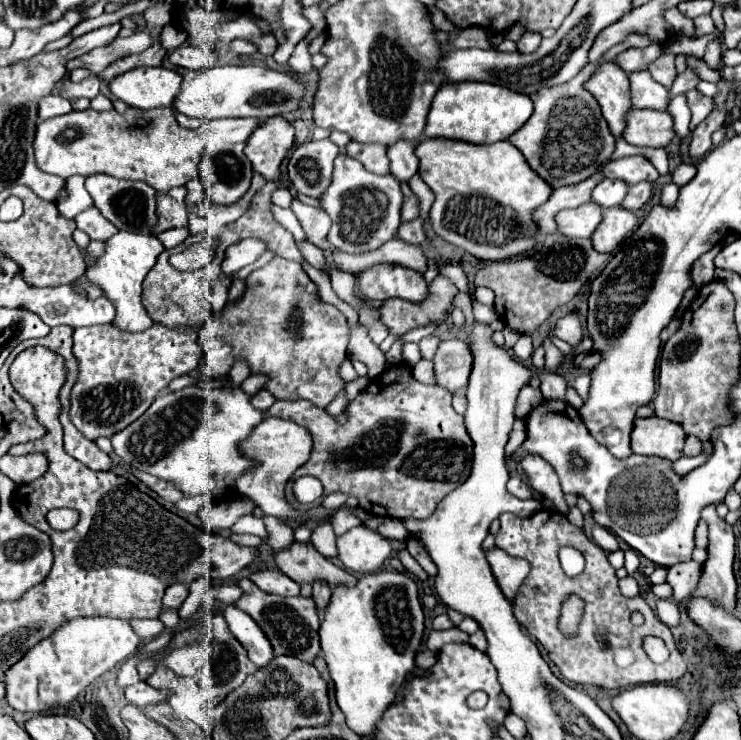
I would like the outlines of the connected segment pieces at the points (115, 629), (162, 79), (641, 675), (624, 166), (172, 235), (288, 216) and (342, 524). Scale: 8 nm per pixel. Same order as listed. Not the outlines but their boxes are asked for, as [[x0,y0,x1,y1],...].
[[5,618,141,712],[109,66,181,110],[495,510,687,688],[601,156,659,184],[157,228,189,248],[271,205,306,244],[329,506,361,538]]

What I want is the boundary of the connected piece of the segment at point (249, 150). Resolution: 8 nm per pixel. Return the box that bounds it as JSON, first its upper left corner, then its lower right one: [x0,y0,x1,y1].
[243,116,295,180]

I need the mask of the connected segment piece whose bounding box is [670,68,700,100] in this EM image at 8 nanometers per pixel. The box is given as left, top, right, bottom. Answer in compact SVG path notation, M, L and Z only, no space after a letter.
M687 68L684 72L678 74L674 80L670 90L670 99L672 100L680 93L686 93L689 90L695 89L699 81L697 74L691 68Z

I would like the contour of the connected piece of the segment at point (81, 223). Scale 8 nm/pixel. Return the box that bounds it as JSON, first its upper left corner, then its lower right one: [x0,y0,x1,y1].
[75,208,117,242]

